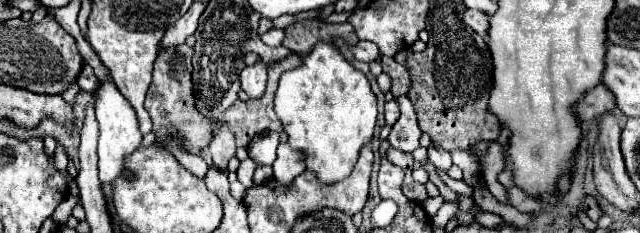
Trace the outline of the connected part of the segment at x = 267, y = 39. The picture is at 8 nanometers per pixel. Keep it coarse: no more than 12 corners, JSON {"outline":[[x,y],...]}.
{"outline":[[272,28],[262,34],[266,46],[280,46],[284,30]]}

